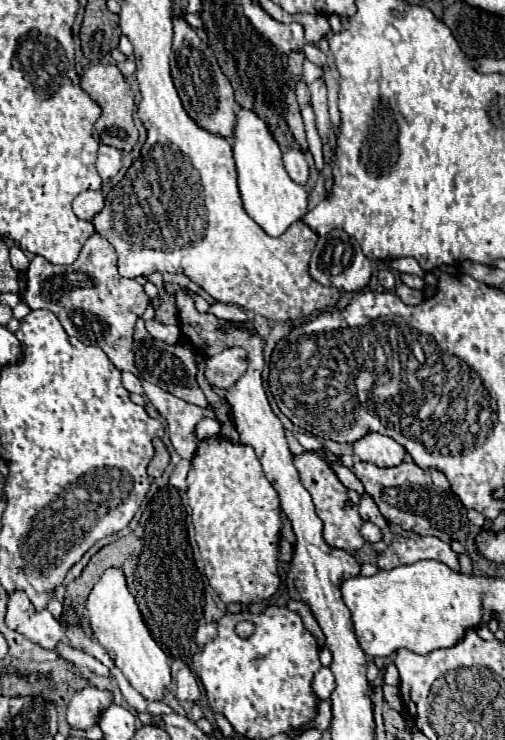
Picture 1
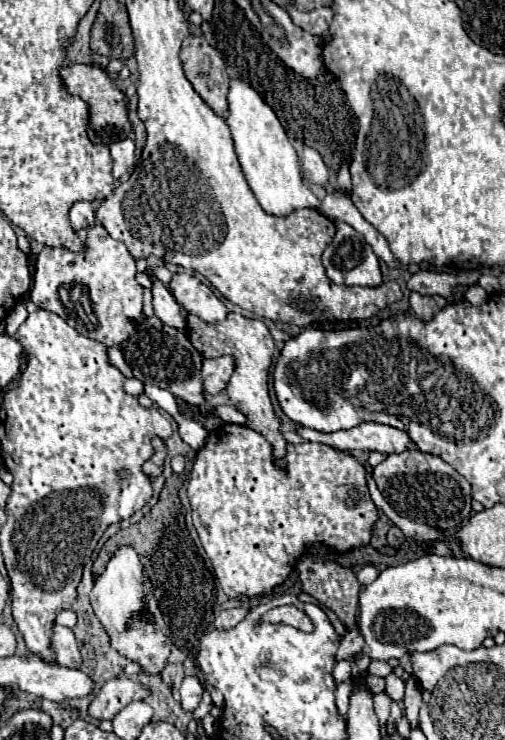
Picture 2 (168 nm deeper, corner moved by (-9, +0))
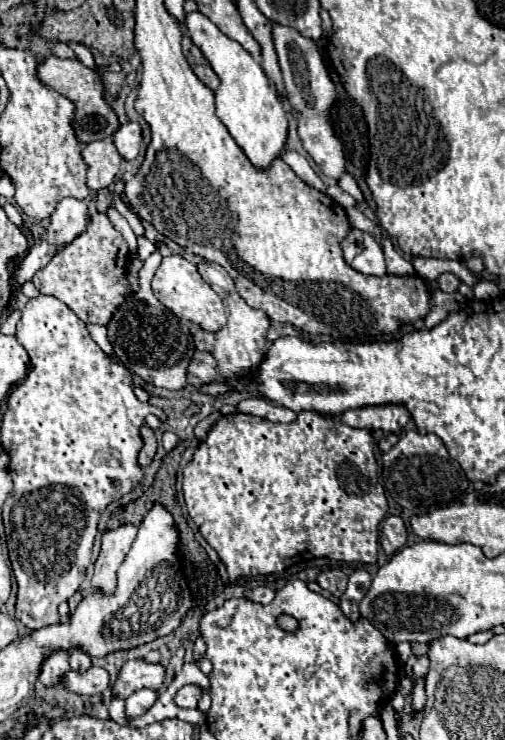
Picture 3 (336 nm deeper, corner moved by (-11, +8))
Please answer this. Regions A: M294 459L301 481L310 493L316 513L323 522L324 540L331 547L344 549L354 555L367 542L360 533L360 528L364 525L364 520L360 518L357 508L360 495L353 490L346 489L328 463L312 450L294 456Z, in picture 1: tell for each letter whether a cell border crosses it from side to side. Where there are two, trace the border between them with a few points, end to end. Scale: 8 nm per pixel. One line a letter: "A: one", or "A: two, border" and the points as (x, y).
A: one

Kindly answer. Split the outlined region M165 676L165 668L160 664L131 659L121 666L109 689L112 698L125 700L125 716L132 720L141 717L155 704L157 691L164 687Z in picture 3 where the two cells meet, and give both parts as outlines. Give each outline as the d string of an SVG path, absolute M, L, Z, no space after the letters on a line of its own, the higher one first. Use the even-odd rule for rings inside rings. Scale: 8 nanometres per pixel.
M131 659L121 666L117 679L109 689L112 698L125 700L140 689L159 691L164 687L165 676L165 668L160 664L154 665L142 659Z
M140 689L125 699L125 716L129 720L141 717L155 704L158 694L152 689Z

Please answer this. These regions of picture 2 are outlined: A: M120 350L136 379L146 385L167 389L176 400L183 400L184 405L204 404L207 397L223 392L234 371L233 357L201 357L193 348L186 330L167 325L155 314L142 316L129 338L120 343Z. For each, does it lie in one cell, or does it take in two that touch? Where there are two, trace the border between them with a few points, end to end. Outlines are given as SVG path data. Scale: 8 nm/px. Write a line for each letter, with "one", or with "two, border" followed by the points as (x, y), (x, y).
A: two, border (204, 358), (200, 366), (200, 378), (202, 391), (207, 396)

